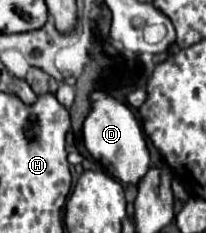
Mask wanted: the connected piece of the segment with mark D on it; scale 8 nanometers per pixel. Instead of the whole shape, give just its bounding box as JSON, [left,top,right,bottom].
[83,92,149,184]

